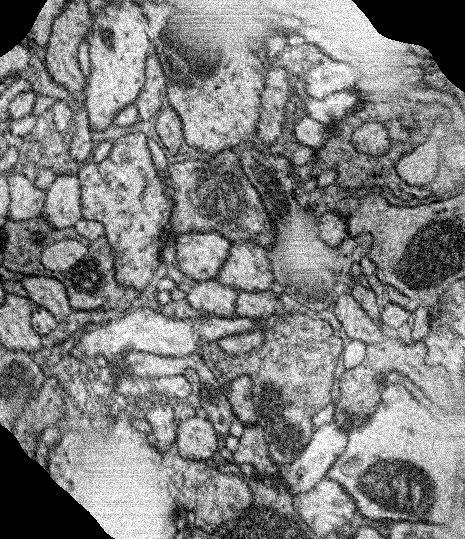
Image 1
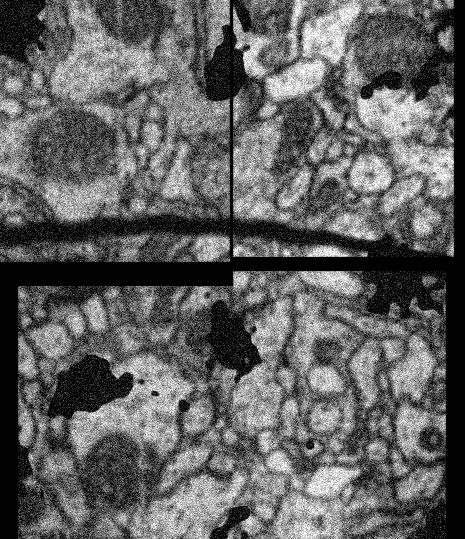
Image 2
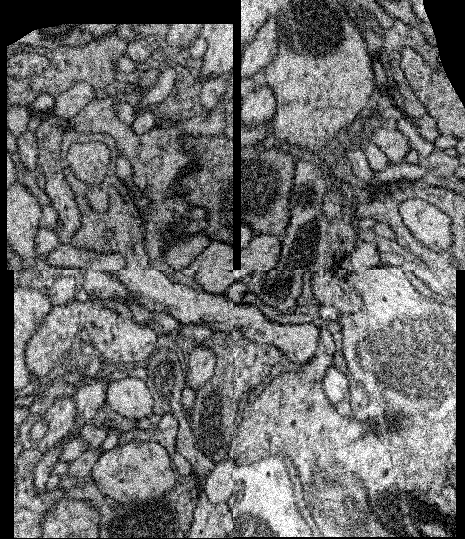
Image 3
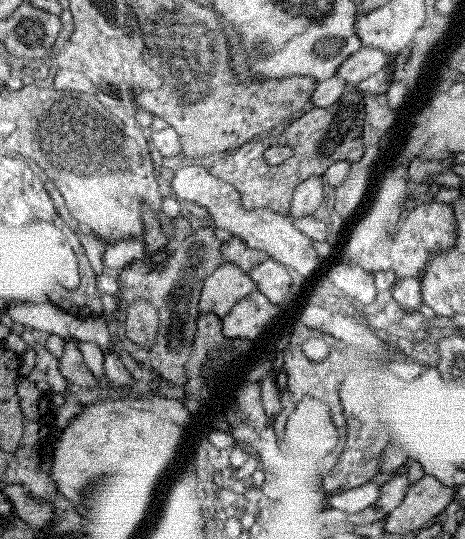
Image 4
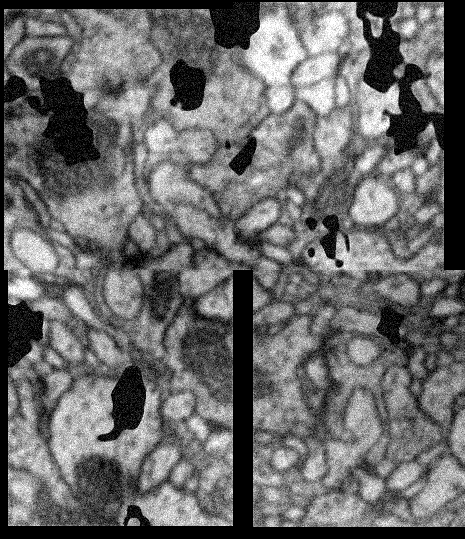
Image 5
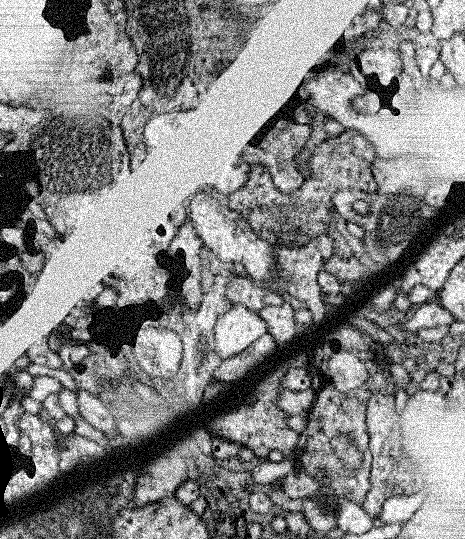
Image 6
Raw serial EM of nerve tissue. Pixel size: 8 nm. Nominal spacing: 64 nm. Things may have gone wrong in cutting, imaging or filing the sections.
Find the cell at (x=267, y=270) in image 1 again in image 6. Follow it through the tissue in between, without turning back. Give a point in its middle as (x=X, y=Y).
(x=240, y=328)

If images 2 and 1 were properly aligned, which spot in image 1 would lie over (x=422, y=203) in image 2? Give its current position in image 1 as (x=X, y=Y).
(x=144, y=453)

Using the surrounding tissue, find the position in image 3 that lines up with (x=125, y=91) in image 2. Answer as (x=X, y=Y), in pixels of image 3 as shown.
(x=378, y=435)

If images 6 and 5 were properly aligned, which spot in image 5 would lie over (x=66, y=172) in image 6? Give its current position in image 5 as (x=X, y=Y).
(x=74, y=183)

